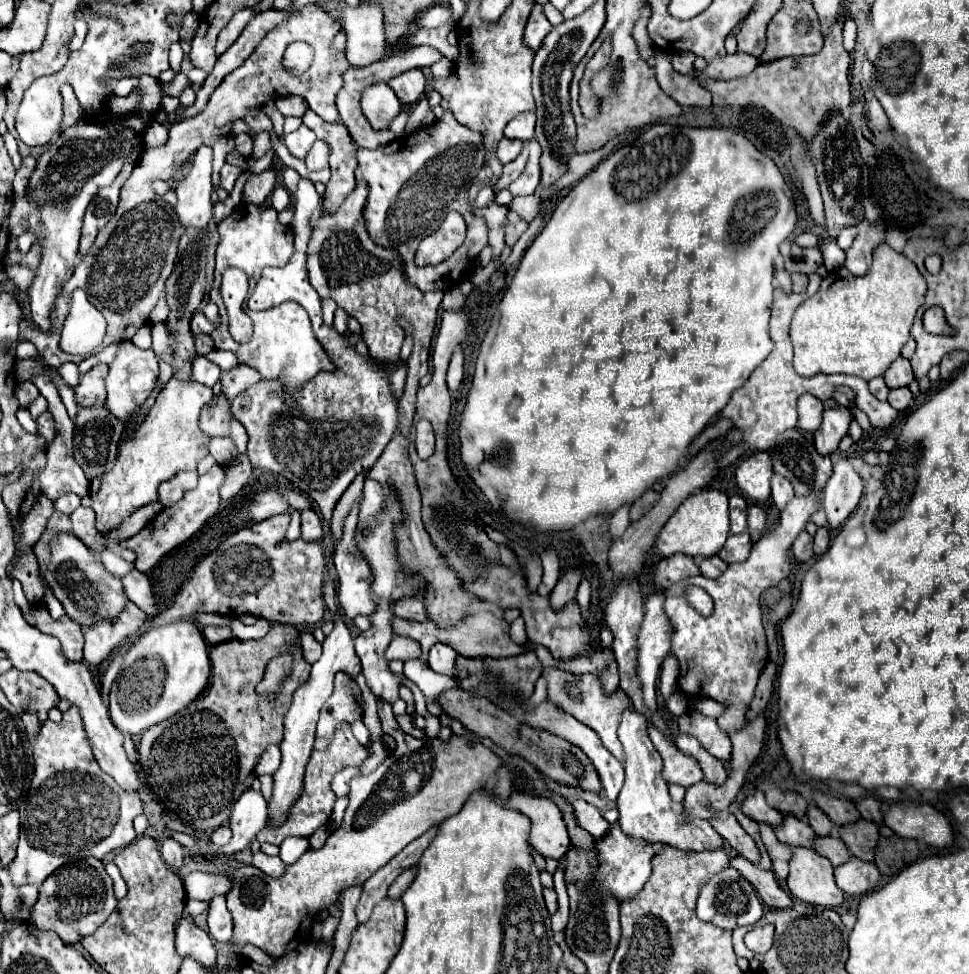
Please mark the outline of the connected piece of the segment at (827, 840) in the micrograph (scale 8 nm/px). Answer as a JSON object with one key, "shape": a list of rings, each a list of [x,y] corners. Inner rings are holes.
{"shape":[[[832,835],[816,837],[814,839],[814,849],[820,855],[828,857],[834,867],[838,867],[838,865],[842,865],[842,863],[846,863],[850,859],[850,853],[846,851],[846,845],[838,837],[832,837]]]}

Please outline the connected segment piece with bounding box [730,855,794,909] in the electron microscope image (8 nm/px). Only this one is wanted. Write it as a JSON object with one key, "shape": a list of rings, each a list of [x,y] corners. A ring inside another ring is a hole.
{"shape":[[[740,855],[738,857],[732,857],[730,859],[730,865],[736,867],[754,885],[754,889],[758,891],[758,895],[762,897],[762,901],[768,907],[776,907],[776,909],[794,907],[792,897],[776,883],[772,871],[764,871],[764,869],[756,867],[754,863],[748,863],[748,859],[744,859]]]}

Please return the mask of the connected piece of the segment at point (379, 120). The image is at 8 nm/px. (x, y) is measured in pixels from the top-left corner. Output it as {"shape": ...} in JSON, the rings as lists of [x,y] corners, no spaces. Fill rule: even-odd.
{"shape":[[[376,81],[362,91],[362,111],[372,127],[384,129],[402,111],[402,103],[386,81]]]}

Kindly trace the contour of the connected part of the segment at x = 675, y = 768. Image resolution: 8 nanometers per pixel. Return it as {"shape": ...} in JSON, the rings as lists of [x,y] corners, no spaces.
{"shape":[[[654,725],[648,727],[650,739],[656,745],[658,753],[664,759],[664,779],[666,783],[678,783],[682,787],[690,787],[698,781],[704,779],[704,773],[700,771],[700,765],[696,763],[696,759],[692,759],[690,755],[682,753],[664,731],[656,729]]]}

